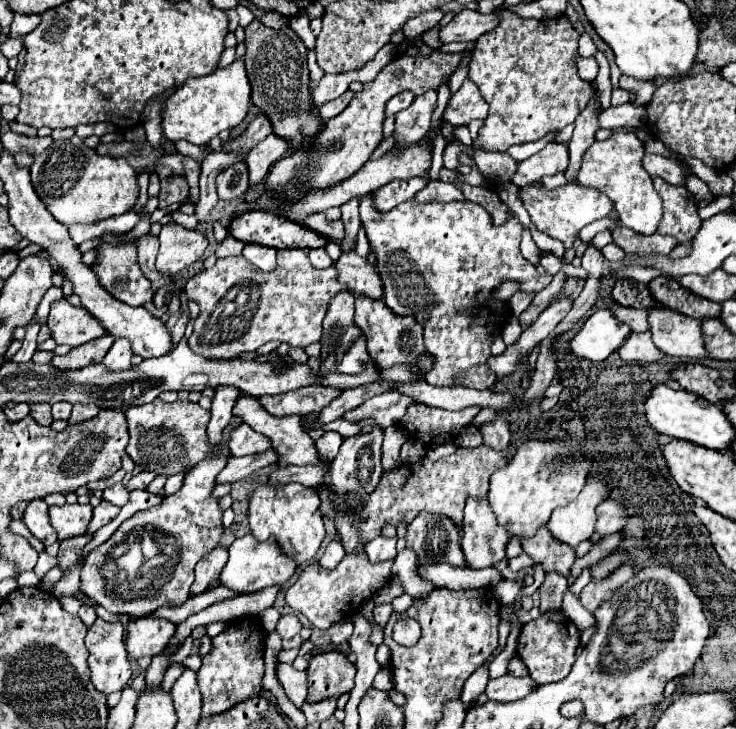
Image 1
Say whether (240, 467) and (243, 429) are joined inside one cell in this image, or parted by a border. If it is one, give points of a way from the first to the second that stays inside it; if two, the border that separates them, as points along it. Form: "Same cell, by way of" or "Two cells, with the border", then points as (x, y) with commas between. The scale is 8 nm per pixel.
Two cells, with the border (231, 455), (237, 457), (251, 456), (261, 454), (262, 452), (268, 451), (270, 450), (270, 448), (272, 448)

